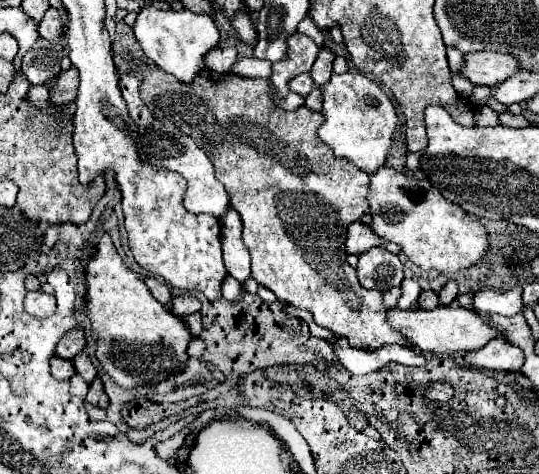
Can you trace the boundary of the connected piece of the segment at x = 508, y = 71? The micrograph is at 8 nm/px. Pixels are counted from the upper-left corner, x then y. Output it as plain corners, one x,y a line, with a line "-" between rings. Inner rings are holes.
482,51
482,53
468,53
464,55
466,65
462,75
468,77
474,85
488,85
502,83
502,79
520,71
518,61
512,55
496,53
496,51

